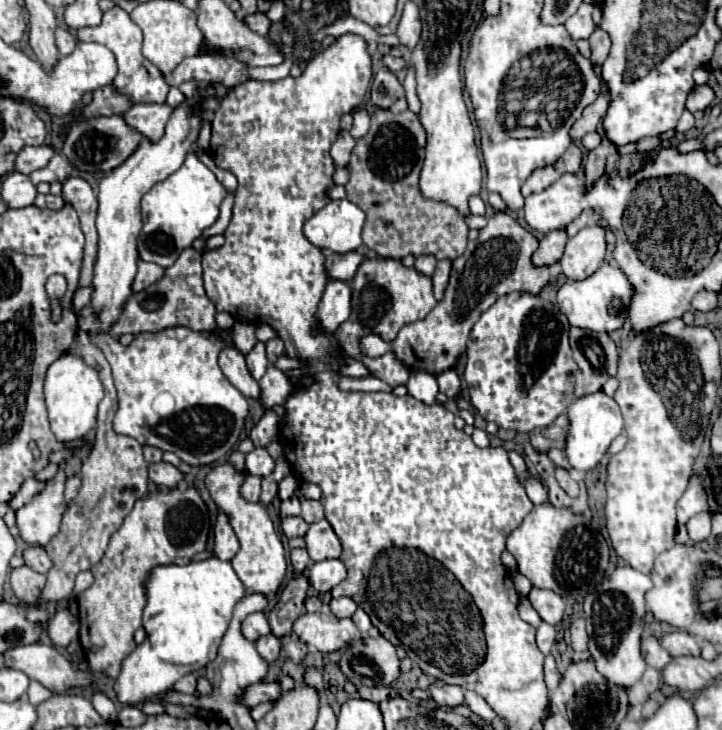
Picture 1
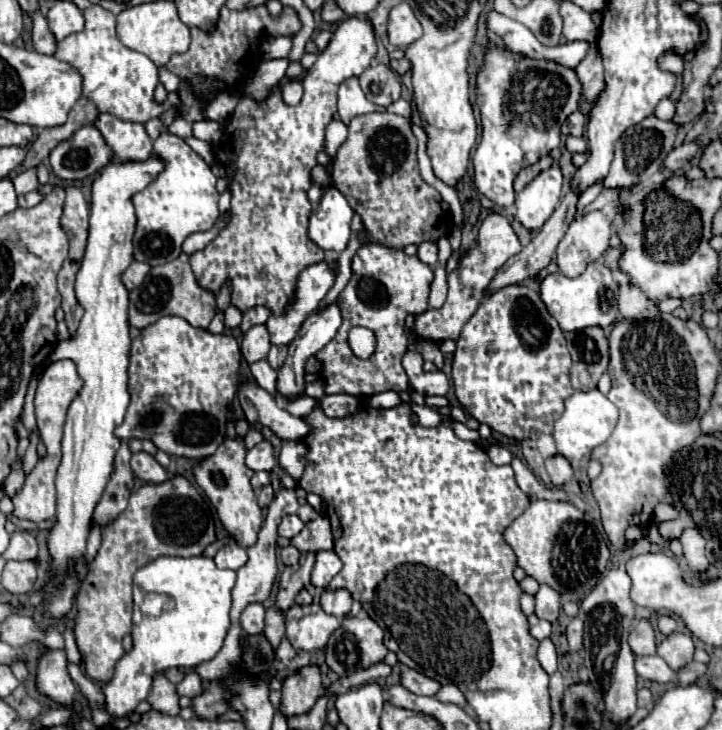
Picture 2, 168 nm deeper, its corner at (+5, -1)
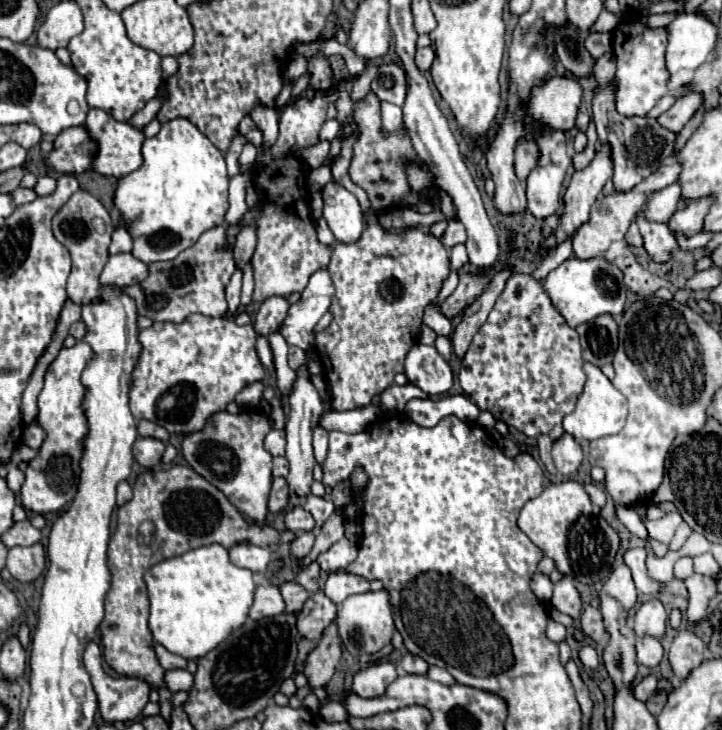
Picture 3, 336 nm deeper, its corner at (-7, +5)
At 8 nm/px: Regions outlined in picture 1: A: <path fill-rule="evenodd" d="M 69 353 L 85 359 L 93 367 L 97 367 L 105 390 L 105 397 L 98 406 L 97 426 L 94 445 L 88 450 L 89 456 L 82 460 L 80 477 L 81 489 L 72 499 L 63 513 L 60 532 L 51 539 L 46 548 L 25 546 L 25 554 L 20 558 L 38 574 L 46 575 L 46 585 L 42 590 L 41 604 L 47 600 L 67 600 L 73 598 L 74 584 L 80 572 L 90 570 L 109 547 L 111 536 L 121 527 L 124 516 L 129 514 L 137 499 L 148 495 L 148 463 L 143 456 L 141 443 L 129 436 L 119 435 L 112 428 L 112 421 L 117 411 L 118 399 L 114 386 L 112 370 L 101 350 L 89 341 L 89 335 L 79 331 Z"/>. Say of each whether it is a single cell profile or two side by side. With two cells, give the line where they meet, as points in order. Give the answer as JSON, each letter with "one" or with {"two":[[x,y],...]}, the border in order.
{"A":{"two":[[45,548],[46,554],[52,561],[52,566],[46,575]]}}

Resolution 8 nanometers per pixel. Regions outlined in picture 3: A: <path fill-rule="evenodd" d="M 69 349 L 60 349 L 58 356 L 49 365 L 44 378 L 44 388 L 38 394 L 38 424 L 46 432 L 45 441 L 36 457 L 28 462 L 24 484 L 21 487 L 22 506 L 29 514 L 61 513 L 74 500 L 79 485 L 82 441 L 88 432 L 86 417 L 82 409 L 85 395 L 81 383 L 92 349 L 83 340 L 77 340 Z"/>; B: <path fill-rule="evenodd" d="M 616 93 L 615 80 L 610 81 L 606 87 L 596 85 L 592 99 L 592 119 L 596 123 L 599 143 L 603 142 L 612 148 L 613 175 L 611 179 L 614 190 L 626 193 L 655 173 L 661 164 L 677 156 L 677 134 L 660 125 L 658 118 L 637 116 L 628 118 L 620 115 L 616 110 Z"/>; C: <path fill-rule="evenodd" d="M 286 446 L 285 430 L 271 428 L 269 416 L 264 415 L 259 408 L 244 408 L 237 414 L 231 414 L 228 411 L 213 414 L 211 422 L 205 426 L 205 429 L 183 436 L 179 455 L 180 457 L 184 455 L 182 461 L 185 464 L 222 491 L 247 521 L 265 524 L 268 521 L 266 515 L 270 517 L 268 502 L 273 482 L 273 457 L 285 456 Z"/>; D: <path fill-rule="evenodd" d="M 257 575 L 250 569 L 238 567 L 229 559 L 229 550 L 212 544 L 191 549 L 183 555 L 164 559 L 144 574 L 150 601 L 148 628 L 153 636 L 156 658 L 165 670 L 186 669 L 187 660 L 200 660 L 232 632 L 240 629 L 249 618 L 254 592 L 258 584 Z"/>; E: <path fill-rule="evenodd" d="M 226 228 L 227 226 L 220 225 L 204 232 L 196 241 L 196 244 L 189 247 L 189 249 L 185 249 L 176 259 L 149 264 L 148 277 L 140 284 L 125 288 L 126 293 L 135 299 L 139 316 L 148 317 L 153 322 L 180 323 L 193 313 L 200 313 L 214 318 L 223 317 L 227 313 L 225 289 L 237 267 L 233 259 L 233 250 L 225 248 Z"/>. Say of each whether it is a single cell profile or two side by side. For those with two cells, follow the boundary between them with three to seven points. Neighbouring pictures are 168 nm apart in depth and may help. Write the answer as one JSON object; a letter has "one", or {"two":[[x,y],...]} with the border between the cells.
{"A":"one","B":"one","C":{"two":[[271,428],[263,438],[262,444],[273,456]]},"D":{"two":[[153,642],[159,642],[171,652],[187,659]]},"E":"one"}

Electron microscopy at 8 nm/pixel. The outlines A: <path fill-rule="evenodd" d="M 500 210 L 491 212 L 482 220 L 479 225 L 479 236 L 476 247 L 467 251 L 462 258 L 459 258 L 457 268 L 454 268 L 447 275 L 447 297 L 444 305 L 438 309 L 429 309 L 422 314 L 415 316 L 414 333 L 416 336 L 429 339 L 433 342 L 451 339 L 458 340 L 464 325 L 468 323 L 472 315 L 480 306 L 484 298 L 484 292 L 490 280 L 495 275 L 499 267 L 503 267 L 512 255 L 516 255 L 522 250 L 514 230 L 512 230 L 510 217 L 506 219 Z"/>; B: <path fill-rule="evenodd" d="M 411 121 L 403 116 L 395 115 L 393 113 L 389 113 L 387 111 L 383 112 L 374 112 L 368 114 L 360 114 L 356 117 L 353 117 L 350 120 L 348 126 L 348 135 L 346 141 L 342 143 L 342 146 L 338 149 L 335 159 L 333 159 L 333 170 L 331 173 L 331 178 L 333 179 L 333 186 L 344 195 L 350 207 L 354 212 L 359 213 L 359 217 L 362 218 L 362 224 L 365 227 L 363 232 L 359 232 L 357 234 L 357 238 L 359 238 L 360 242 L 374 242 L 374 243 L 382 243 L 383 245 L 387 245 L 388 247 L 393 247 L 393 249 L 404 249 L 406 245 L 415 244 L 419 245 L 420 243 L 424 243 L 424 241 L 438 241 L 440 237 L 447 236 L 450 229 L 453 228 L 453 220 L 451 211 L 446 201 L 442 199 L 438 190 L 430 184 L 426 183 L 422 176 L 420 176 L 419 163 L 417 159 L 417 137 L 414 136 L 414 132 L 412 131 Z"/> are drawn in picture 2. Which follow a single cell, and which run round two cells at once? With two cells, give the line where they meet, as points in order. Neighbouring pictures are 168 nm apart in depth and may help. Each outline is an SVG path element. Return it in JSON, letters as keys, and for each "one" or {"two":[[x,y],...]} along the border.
{"A":"one","B":"one"}

